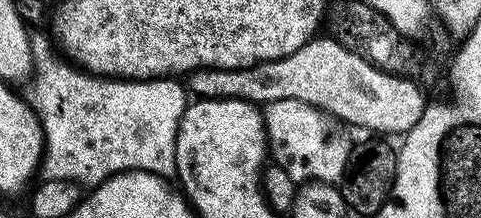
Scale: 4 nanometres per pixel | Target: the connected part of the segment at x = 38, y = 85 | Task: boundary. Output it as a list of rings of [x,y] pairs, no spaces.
[[[34,31],[30,33],[30,50],[32,51],[32,59],[34,60],[34,72],[32,80],[29,82],[30,97],[29,104],[38,115],[38,121],[42,124],[42,140],[44,148],[42,150],[42,163],[40,173],[46,179],[64,179],[65,181],[74,181],[79,187],[93,187],[95,185],[103,185],[110,177],[115,177],[118,173],[154,173],[155,176],[170,179],[175,176],[174,168],[174,152],[176,151],[176,135],[180,127],[180,119],[184,115],[188,104],[188,93],[184,88],[183,82],[178,79],[155,79],[152,81],[123,81],[121,79],[107,79],[104,77],[95,77],[93,74],[85,72],[67,60],[64,60],[57,52],[56,54],[50,50],[51,38],[44,34],[38,33],[42,31]]]

